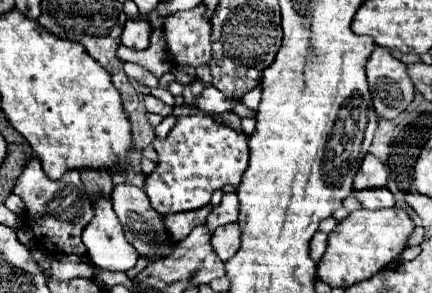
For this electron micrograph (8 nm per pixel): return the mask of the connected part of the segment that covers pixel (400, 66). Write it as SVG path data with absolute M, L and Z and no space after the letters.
M375 46L367 60L367 78L373 106L383 118L395 118L401 114L415 96L405 64L393 58L387 48Z

